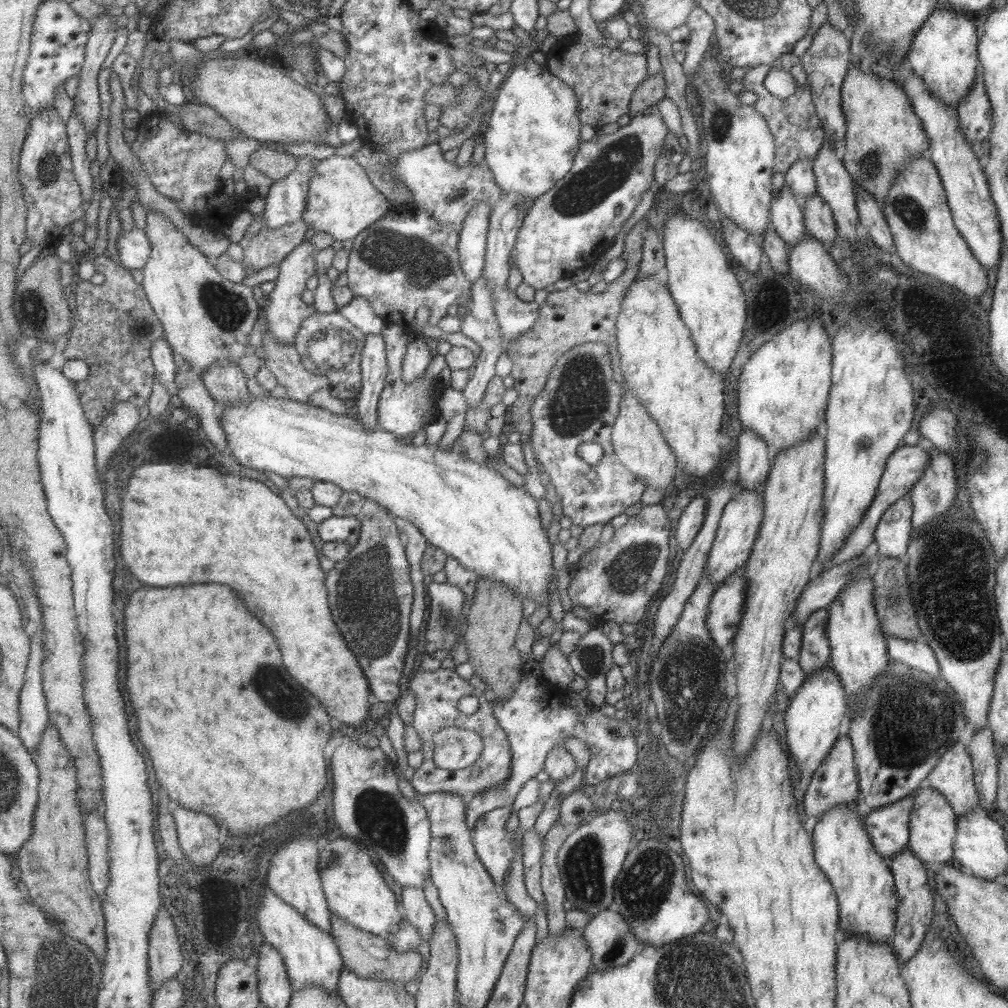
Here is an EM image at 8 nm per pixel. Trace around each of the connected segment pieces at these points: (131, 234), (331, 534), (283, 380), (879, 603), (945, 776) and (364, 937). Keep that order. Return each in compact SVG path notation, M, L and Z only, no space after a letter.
M136 227L126 233L119 232L117 246L119 261L127 269L143 269L152 249L146 231Z
M331 515L318 523L316 531L322 542L345 542L351 548L360 533L359 517Z
M268 331L262 338L262 346L269 352L264 365L275 376L276 384L285 388L287 399L309 406L308 397L313 392L329 388L326 377L305 370L293 346L277 344L273 338L270 338Z
M880 557L873 567L872 575L872 601L875 614L880 622L882 634L889 637L899 637L912 641L921 639L921 634L915 624L915 612L911 598L909 598L909 587L905 576L905 563L902 558Z
M966 725L960 737L939 757L924 783L946 798L956 818L979 807L972 762L965 747L972 731L972 728Z
M331 912L331 932L329 932L337 945L339 955L341 956L344 967L352 970L361 978L378 978L379 980L395 981L404 985L410 978L416 978L419 975L421 966L421 956L415 951L405 953L395 953L386 943L384 937L380 937L342 920L336 914Z

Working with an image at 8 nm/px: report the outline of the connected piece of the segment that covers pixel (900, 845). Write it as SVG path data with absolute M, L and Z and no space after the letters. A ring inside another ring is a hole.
M911 791L899 802L864 812L863 828L871 846L886 860L908 847L909 813L915 793Z

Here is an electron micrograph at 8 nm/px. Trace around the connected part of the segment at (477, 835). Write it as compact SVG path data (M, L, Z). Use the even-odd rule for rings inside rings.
M511 806L489 810L475 822L471 831L475 854L499 890L505 885L505 875L509 873L516 855L513 848L514 831L505 830L511 812Z

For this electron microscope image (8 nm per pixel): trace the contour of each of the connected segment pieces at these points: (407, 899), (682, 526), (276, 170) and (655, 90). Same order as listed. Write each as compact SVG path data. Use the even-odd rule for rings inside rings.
M405 886L401 891L401 906L405 909L406 919L418 930L422 942L428 942L435 915L423 897L422 888Z
M694 498L684 504L682 513L678 516L676 524L675 542L679 546L681 552L689 548L691 541L695 538L701 523L703 522L706 509L706 498Z
M259 148L250 155L249 163L274 181L295 168L296 157L270 148Z
M662 70L654 75L649 75L647 78L635 87L631 98L628 102L628 114L624 119L633 118L638 114L646 111L648 106L656 104L665 94L664 76Z

